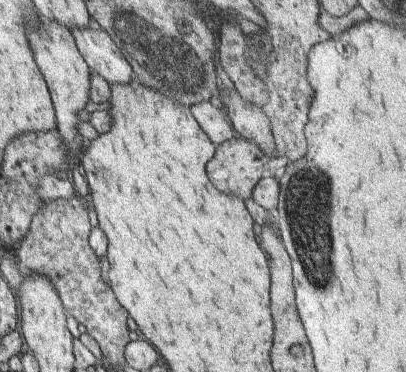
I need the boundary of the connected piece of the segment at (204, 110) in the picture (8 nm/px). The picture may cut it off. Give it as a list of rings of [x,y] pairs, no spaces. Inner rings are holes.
[[[210,101],[197,102],[188,109],[215,145],[234,138],[233,126],[226,121],[223,110],[213,106]]]

